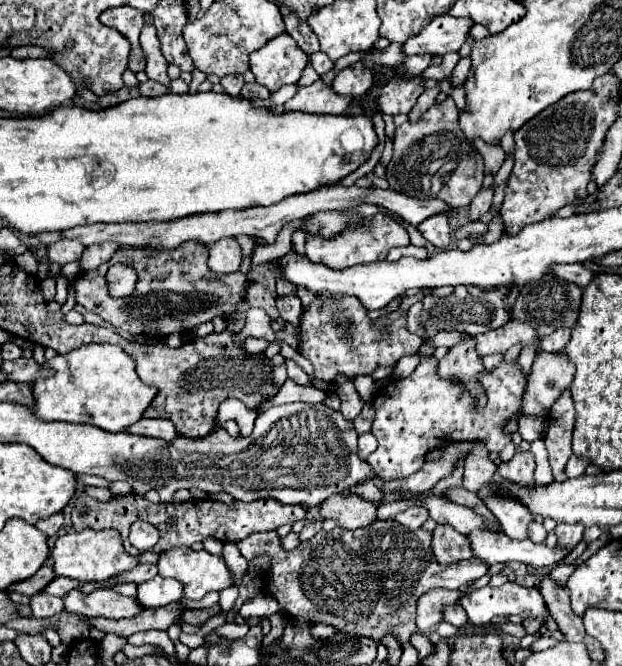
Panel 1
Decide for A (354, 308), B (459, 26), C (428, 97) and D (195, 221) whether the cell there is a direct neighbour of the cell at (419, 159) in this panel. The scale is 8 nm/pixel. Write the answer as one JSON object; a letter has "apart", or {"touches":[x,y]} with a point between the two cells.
{"A":"apart","B":"apart","C":{"touches":[421,115]},"D":{"touches":[422,198]}}

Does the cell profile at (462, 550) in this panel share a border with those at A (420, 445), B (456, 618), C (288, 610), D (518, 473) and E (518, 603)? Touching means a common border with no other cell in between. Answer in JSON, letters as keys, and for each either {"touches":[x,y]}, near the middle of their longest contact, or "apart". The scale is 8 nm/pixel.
{"A":"apart","B":"apart","C":{"touches":[437,560]},"D":"apart","E":"apart"}

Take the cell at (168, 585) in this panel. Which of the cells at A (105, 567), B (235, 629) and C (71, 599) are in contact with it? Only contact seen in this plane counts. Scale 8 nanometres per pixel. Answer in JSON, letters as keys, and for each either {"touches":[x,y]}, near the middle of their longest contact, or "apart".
{"A":"apart","B":"apart","C":{"touches":[138,603]}}

